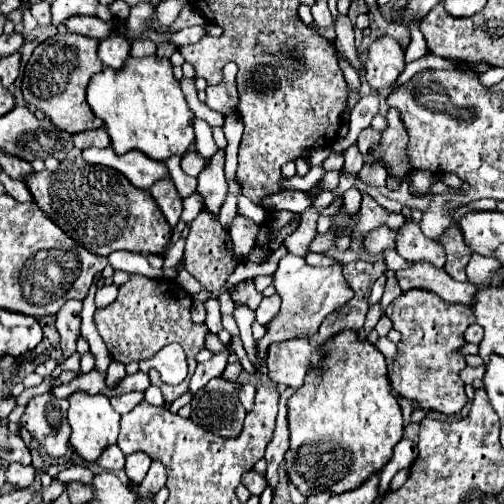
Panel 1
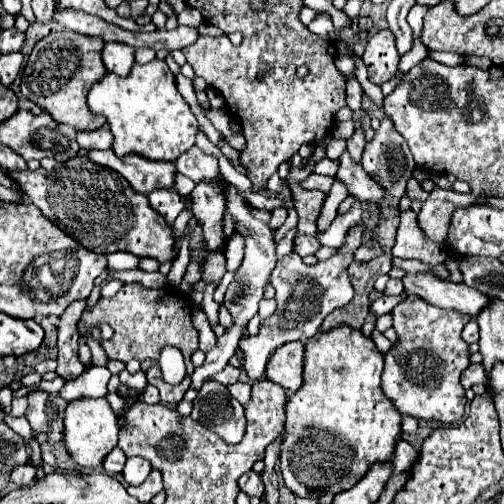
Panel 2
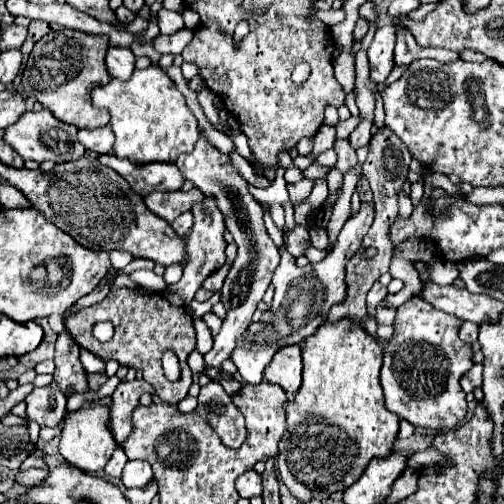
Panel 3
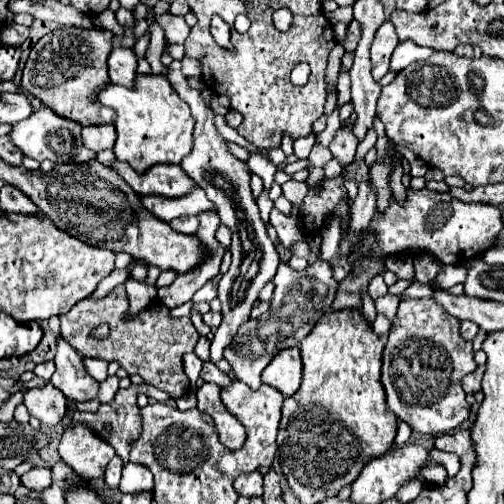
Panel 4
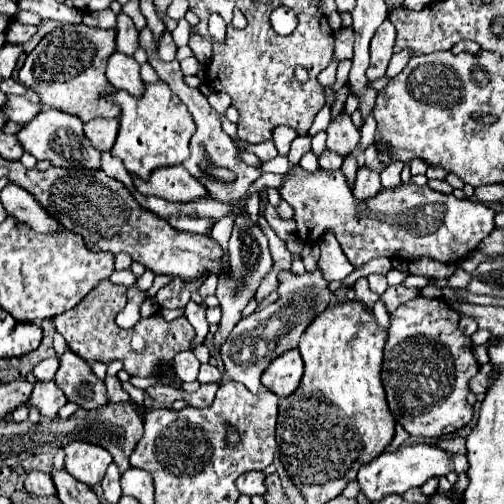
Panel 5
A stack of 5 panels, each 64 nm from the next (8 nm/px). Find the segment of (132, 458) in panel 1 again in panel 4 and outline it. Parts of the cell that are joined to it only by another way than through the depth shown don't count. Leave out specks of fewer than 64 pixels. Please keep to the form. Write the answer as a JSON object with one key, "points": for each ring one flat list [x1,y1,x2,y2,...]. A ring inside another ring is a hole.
{"points":[[128,462,122,470,122,480,120,480,120,492,136,494,136,492,152,492,154,482,152,482,152,472,148,468]]}

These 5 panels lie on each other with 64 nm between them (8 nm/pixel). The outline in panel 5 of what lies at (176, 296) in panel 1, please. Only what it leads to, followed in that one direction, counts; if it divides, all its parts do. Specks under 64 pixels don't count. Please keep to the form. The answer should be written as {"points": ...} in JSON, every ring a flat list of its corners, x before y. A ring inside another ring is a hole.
{"points":[[100,280,100,284,84,296,84,300,54,318,56,332,62,334,68,348,76,352,86,362,112,362,120,360,124,364,124,370,132,376,148,376,158,364,172,366,172,358,182,352,190,350,190,342,194,338,192,324,180,316,172,322,166,322,160,314,154,314,150,318,142,318,134,328,122,330,116,326,114,318,126,304,126,286,112,284,110,280]]}

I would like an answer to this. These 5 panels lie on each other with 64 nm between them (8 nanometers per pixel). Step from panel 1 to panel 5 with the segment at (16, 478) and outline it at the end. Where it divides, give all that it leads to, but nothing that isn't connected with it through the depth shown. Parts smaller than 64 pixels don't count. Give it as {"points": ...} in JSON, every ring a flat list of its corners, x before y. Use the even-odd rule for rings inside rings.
{"points":[[30,472,28,478,24,480,24,488,36,496,54,496,56,490,50,480,50,474,44,472]]}

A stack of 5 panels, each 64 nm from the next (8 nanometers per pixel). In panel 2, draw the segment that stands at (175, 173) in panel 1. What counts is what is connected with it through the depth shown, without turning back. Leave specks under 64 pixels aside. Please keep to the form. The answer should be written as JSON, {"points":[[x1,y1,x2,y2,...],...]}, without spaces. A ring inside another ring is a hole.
{"points":[[176,173,174,188,181,196,190,195,195,186,196,184,192,180,180,173]]}

